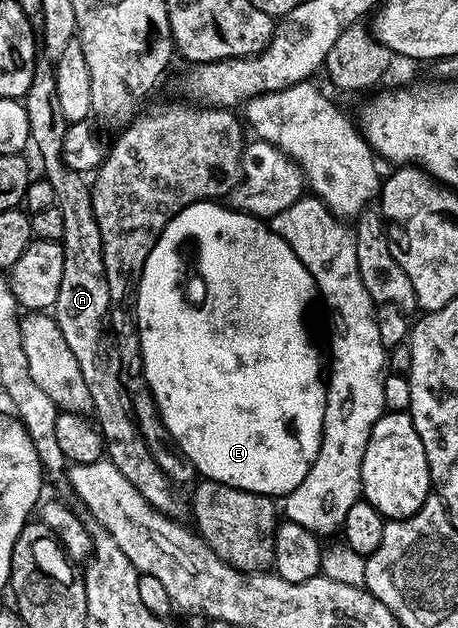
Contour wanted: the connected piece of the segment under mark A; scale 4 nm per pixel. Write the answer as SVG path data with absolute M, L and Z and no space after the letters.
M42 58L34 65L32 82L24 97L28 114L30 141L42 159L44 178L55 191L54 203L64 218L64 234L60 241L64 250L64 274L60 278L60 294L52 309L54 321L68 342L68 350L80 365L80 372L88 382L92 393L94 410L92 419L102 434L105 459L109 460L132 486L160 514L169 520L186 522L192 516L192 504L181 487L175 484L156 466L156 458L148 450L134 418L134 403L126 389L122 353L117 347L110 348L110 336L106 333L106 315L112 312L106 275L104 274L104 250L100 242L100 226L96 226L96 214L92 210L91 185L81 172L72 170L64 162L64 134L68 121L60 110L60 94L56 94L56 74L49 59Z

